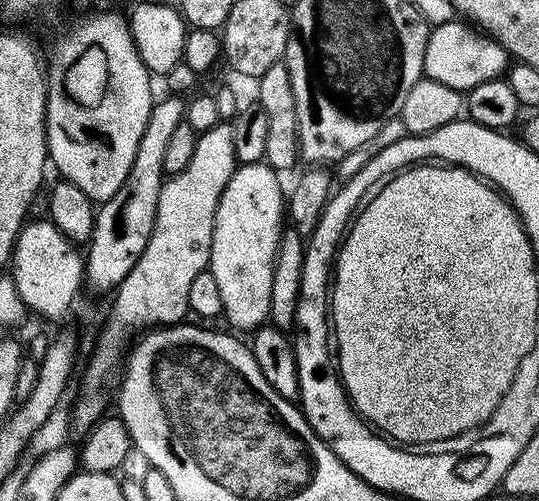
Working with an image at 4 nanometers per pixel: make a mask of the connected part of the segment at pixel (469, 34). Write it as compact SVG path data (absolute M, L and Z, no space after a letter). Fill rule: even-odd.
M455 19L431 28L424 51L424 73L425 76L436 79L436 83L444 83L444 87L465 91L476 87L476 83L484 83L493 77L502 77L508 69L508 54L503 45L487 34L469 24L466 26L461 23L466 24Z

